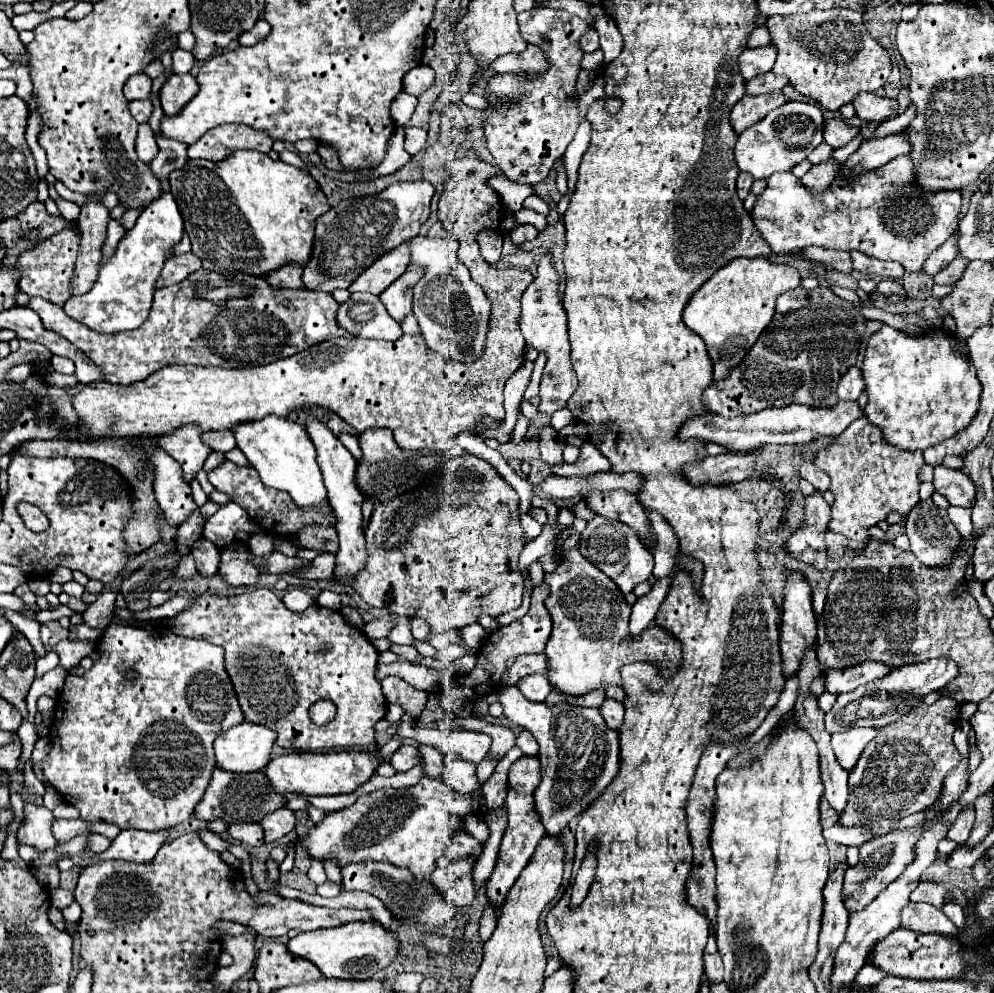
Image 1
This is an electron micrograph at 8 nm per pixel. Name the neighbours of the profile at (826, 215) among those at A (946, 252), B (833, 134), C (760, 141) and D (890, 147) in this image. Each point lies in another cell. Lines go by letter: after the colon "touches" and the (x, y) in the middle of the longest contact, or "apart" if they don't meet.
A: touches (936, 249)
B: apart
C: touches (778, 172)
D: touches (874, 168)

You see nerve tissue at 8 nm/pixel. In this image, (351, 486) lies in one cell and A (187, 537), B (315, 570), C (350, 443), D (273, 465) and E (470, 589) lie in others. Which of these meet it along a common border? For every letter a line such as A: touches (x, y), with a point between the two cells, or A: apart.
A: apart
B: touches (335, 562)
C: touches (347, 449)
D: touches (318, 465)
E: touches (364, 562)

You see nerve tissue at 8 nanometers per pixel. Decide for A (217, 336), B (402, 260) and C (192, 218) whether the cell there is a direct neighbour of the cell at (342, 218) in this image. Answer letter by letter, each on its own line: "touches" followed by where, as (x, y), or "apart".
A: touches (317, 290)
B: touches (375, 261)
C: touches (314, 233)

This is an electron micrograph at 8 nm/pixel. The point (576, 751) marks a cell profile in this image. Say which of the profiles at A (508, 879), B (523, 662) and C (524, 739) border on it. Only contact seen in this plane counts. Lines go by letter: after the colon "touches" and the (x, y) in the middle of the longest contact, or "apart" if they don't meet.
A: touches (534, 798)
B: touches (508, 685)
C: touches (535, 738)

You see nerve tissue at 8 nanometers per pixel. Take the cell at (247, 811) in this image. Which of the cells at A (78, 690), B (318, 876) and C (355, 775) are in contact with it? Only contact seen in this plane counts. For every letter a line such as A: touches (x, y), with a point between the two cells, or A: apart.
A: touches (204, 790)
B: apart
C: touches (270, 783)

